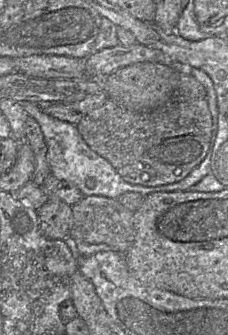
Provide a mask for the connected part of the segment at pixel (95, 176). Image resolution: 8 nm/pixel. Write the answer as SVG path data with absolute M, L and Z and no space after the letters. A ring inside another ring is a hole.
M26 103L24 108L28 112L28 115L38 122L43 132L48 146L48 161L51 174L57 179L72 182L81 191L83 197L103 196L116 199L127 192L137 192L147 196L156 192L187 191L203 177L210 174L211 152L179 182L154 187L130 184L119 175L108 160L97 154L88 146L80 135L76 125L46 114L42 108L35 103Z

